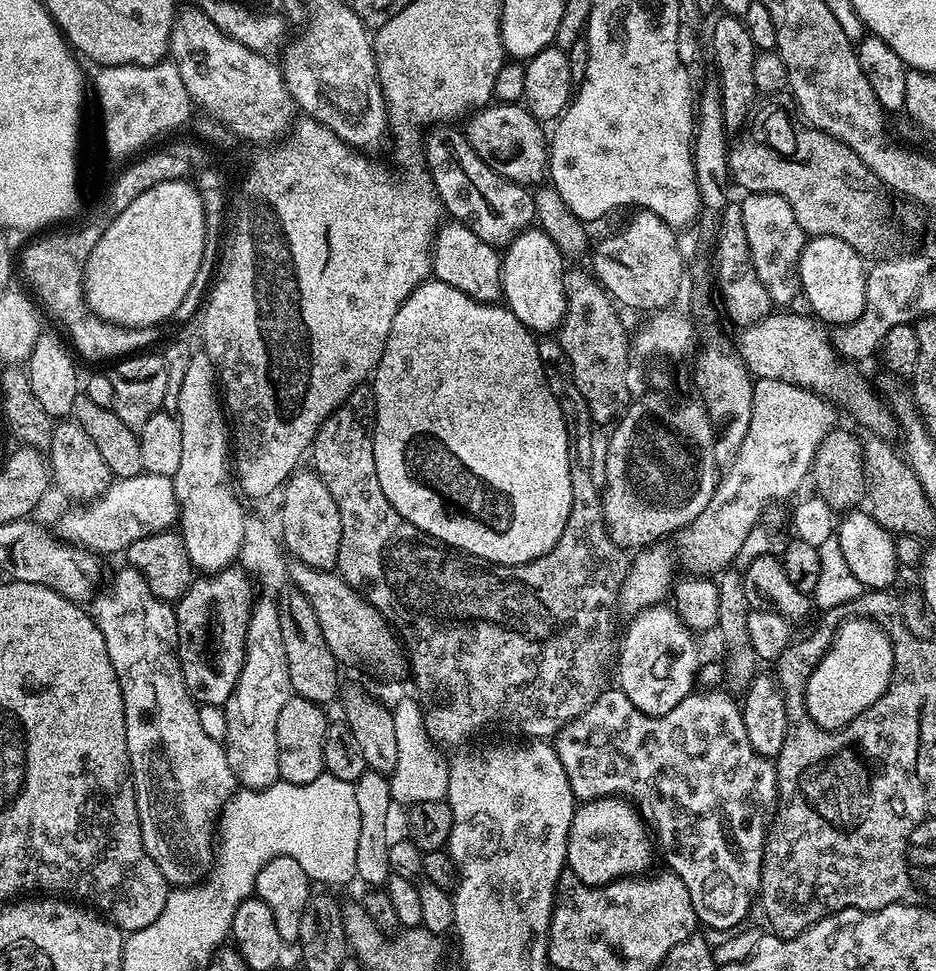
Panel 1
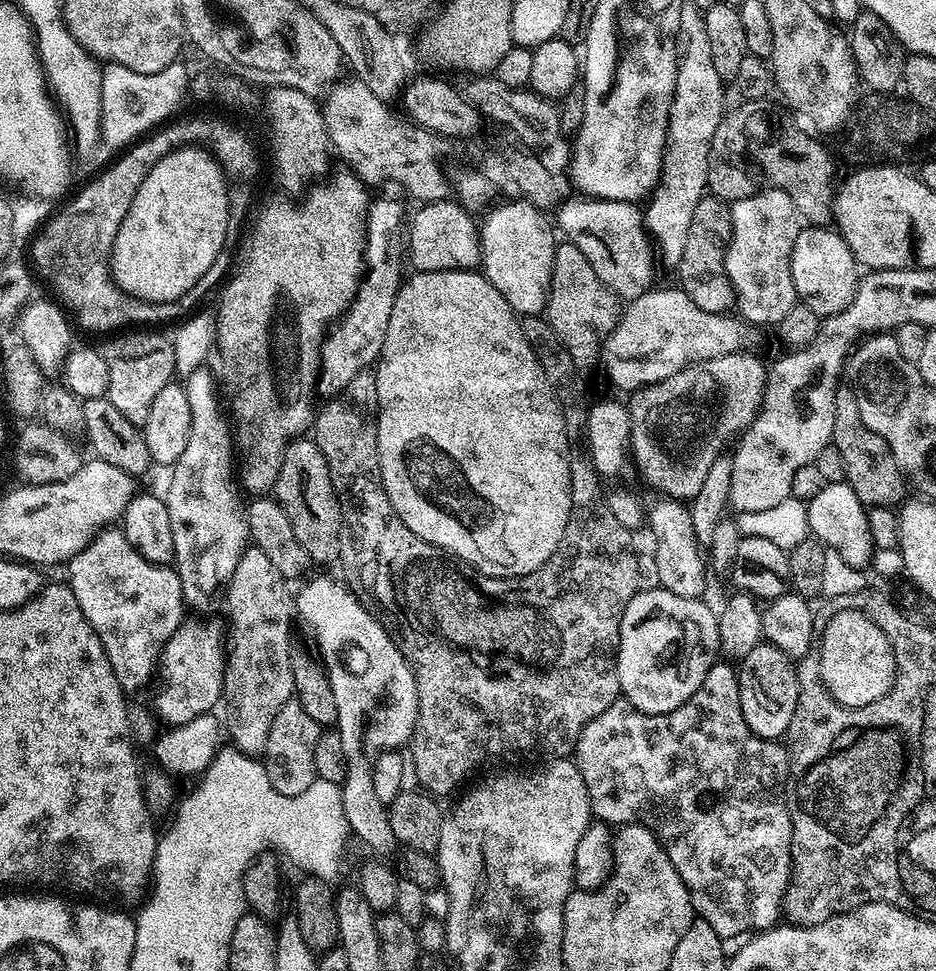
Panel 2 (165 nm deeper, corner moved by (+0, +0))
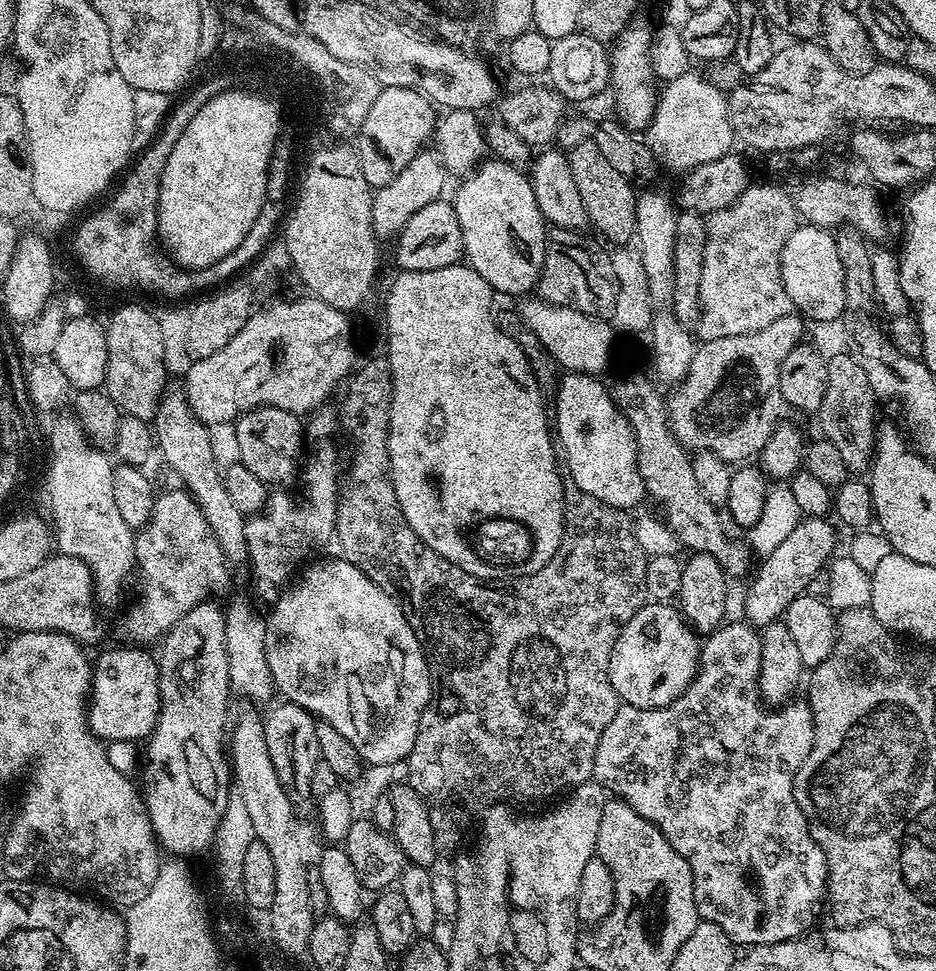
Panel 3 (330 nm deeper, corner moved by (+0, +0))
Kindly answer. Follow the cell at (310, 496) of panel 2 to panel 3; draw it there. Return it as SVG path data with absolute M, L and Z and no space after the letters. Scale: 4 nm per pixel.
M259 406L243 413L235 421L236 424L236 452L239 463L244 464L247 470L264 480L268 486L288 486L300 468L300 455L304 452L306 441L306 424L295 411L287 412L284 406Z

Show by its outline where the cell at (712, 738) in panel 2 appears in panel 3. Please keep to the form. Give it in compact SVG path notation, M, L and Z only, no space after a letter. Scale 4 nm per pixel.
M725 622L703 641L702 663L696 677L688 683L687 690L677 700L661 708L639 708L621 703L614 718L610 718L610 726L606 726L606 730L602 730L602 738L598 738L592 775L595 783L599 784L605 793L611 794L617 800L625 800L635 812L642 814L642 818L646 818L660 830L666 842L670 842L670 846L674 846L678 854L688 859L688 865L692 867L692 881L696 887L694 902L700 919L722 926L722 930L726 930L728 937L737 945L755 946L795 940L809 927L808 915L816 904L816 891L819 888L821 891L825 887L828 867L826 858L818 842L814 842L806 818L794 798L794 778L802 762L806 762L806 754L810 754L810 746L814 742L812 711L807 699L804 698L793 699L779 710L769 710L765 707L760 693L756 690L760 673L760 632L748 622L741 623Z

